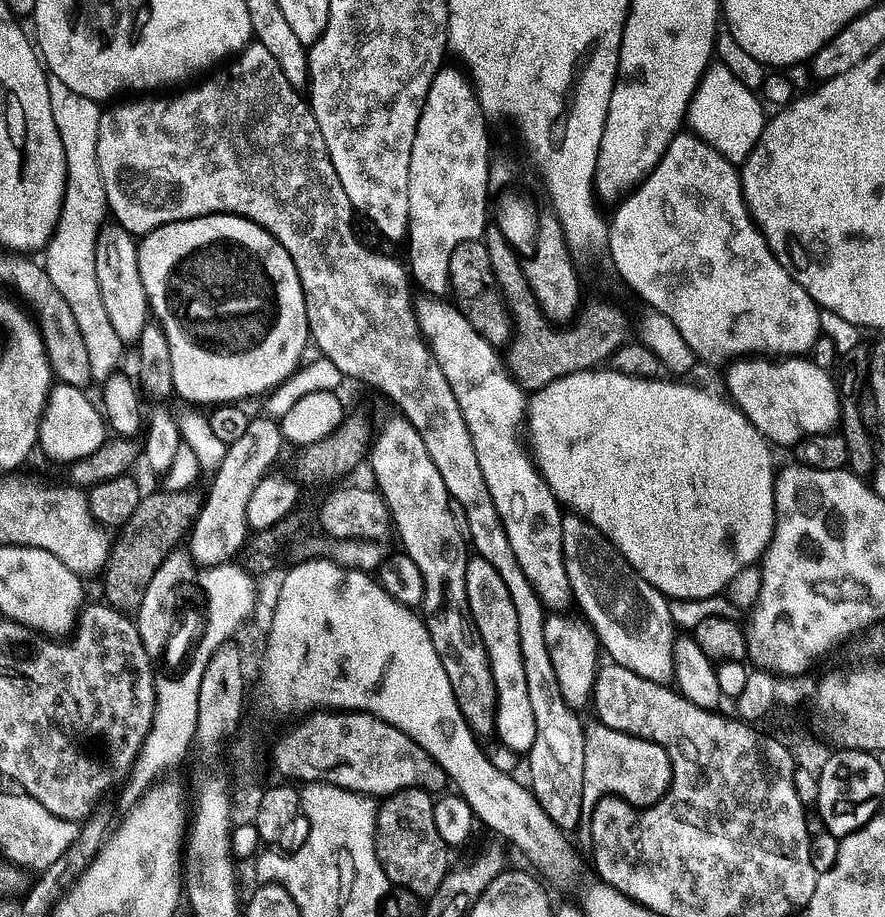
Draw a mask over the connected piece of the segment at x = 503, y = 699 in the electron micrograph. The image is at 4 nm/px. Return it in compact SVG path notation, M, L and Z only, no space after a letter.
M479 558L469 559L466 570L466 594L470 598L470 610L480 635L480 641L486 646L486 654L490 658L490 666L494 674L497 690L496 733L501 742L512 752L528 754L535 742L535 720L533 707L530 706L529 687L526 686L526 666L522 662L522 642L518 636L518 610L510 598L510 590L506 590L506 582L502 582L502 574L490 566L490 562Z

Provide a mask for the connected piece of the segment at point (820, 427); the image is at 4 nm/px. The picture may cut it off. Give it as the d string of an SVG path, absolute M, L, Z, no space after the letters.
M741 358L727 365L728 392L731 403L763 434L769 445L781 444L789 450L811 436L826 436L840 424L841 402L839 385L824 368L811 364L808 358Z

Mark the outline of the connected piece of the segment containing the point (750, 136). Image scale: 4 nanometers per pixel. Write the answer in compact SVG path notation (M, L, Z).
M714 64L700 82L688 109L687 121L700 140L722 153L731 164L742 166L767 128L768 116L763 107L759 95L755 95L728 67Z

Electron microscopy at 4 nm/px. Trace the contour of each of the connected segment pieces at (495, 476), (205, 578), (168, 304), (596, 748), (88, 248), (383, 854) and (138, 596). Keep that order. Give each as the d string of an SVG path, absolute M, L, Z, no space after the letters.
M424 298L424 301L416 304L416 317L420 329L438 366L442 366L442 374L446 374L446 382L450 382L454 390L454 398L458 398L458 406L466 418L466 426L472 435L472 445L478 454L478 462L482 466L482 474L486 478L490 498L494 498L494 506L498 506L498 514L502 518L506 538L510 538L510 550L514 550L514 558L518 558L518 566L522 566L522 574L530 578L530 586L534 586L538 598L549 613L567 613L568 607L573 607L574 597L570 578L566 574L566 558L562 542L565 513L562 511L560 501L544 481L544 475L537 468L529 445L526 443L529 397L508 371L501 353L493 348L486 338L478 334L477 330L474 330L474 326L458 307L451 303L449 305L444 303L448 302L440 298Z
M228 563L219 568L209 568L199 577L198 584L204 587L204 592L208 595L208 625L196 648L196 657L187 665L191 672L206 674L206 666L210 666L210 660L217 650L223 644L231 644L237 639L240 627L251 618L252 611L256 608L257 581L243 567L236 567L235 563Z
M203 216L197 220L187 220L181 224L167 224L165 228L160 228L156 232L150 233L150 235L143 237L142 243L139 245L140 254L140 268L142 283L146 290L146 298L148 299L149 306L151 308L151 315L155 317L158 323L162 326L162 330L166 334L166 342L170 342L170 358L174 362L174 386L176 387L175 395L181 396L184 400L192 406L200 406L196 404L212 404L211 406L221 405L235 405L237 402L244 402L247 396L260 396L260 398L267 397L269 394L276 391L276 389L287 382L298 369L301 367L302 361L300 359L304 356L304 351L310 348L310 333L308 330L308 315L306 314L306 298L304 297L304 291L302 290L302 282L298 278L298 270L294 266L294 262L290 258L290 254L286 254L284 249L272 235L269 234L262 226L258 226L254 222L245 220L242 216Z
M597 718L591 720L584 728L584 796L581 827L576 834L577 849L586 856L593 850L592 820L601 801L616 796L636 808L652 808L672 787L673 780L673 766L662 746L612 730Z
M49 75L50 110L54 110L54 126L58 126L58 134L62 138L62 150L66 150L66 194L60 221L48 242L46 257L42 264L47 268L54 286L70 306L74 319L78 322L82 338L90 359L92 379L103 384L117 373L126 345L119 340L110 317L106 314L105 303L102 302L102 291L98 282L98 242L101 229L105 227L110 216L106 190L102 182L102 170L98 166L98 130L102 126L104 112L95 100L82 98L74 94L66 82L58 82L58 78Z
M423 788L395 792L379 805L376 814L376 853L389 885L405 888L421 898L430 898L446 882L450 871L450 849L442 842L434 822L436 800Z
M159 490L153 496L145 495L133 517L119 529L120 540L118 536L112 549L112 557L102 576L103 599L111 607L119 608L125 614L135 613L140 607L144 591L148 589L150 582L154 582L154 574L158 574L168 555L185 543L199 517L202 500L195 494L192 490L180 493Z

